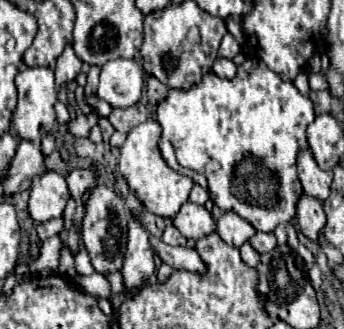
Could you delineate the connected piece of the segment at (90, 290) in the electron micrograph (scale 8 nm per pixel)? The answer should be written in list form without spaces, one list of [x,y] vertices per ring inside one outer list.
[[[90,274],[90,276],[76,276],[76,284],[82,292],[94,296],[94,298],[108,298],[110,296],[110,282],[106,280],[106,276],[100,274]]]

